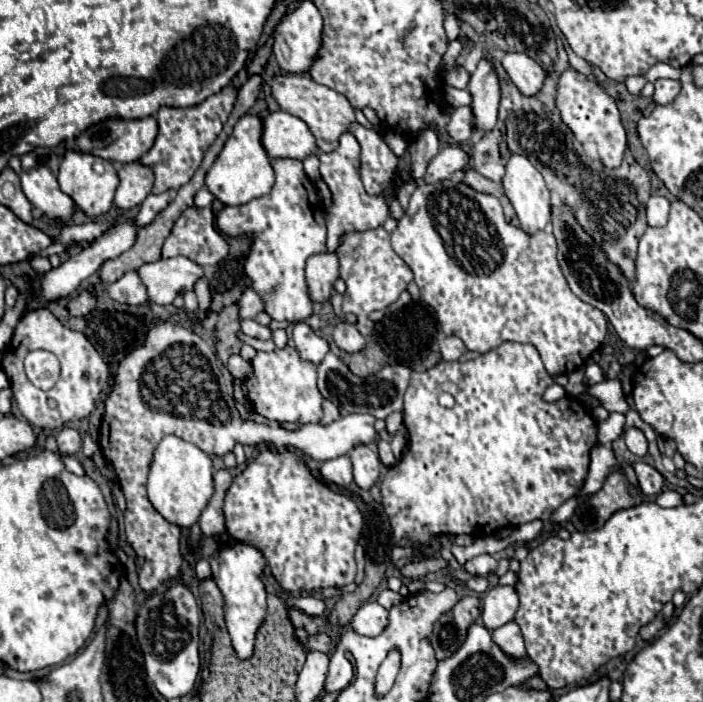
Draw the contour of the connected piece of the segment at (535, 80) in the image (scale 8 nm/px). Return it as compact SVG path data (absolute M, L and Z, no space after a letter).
M506 53L502 67L524 95L536 95L536 91L540 91L540 87L544 85L544 69L524 53Z

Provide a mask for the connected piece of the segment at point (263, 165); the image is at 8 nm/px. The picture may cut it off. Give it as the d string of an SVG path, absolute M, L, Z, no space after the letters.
M244 115L232 131L232 139L226 141L216 163L206 175L206 187L220 199L224 205L244 205L256 197L266 195L272 189L274 171L270 157L262 145L262 117Z

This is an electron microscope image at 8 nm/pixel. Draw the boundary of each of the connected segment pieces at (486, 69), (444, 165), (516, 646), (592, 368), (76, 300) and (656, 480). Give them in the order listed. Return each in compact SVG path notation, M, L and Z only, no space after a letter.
M480 59L476 71L470 77L468 91L472 93L472 113L474 113L474 125L478 131L486 133L494 129L496 117L498 117L498 103L500 103L500 83L498 75L492 67L492 61Z
M448 145L430 161L424 181L438 183L438 181L450 179L454 171L466 169L466 167L468 167L468 153L458 145Z
M510 621L498 629L492 631L492 639L494 643L508 655L512 657L524 657L526 655L526 649L524 649L524 639L522 639L522 633L520 633L520 627Z
M588 363L586 365L586 375L584 375L584 383L586 385L594 385L594 383L598 383L598 381L602 381L604 379L604 371L602 371L602 367L598 365L598 363Z
M88 287L80 295L76 295L68 301L68 311L74 317L82 317L82 315L88 315L96 307L96 303L98 303L98 299L94 295L94 287Z
M634 463L632 467L638 475L638 481L640 481L640 487L642 487L644 495L646 497L656 497L664 487L664 477L648 463Z

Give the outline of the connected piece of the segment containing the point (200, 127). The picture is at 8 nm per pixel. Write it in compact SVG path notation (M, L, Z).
M228 85L220 93L208 97L204 103L188 109L172 109L162 107L156 115L158 121L158 137L152 149L140 159L140 163L150 165L154 169L154 193L164 193L166 189L180 189L188 179L192 179L194 171L202 163L206 149L214 143L218 133L222 131L222 121L228 119L234 103L236 103L238 89Z

